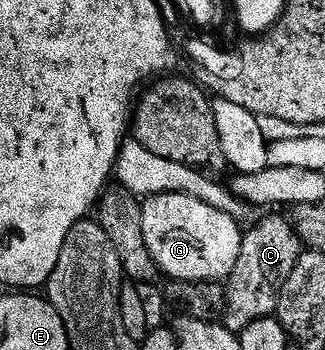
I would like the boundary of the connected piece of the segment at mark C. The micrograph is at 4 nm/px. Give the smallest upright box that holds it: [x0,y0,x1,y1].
[223,213,303,333]

